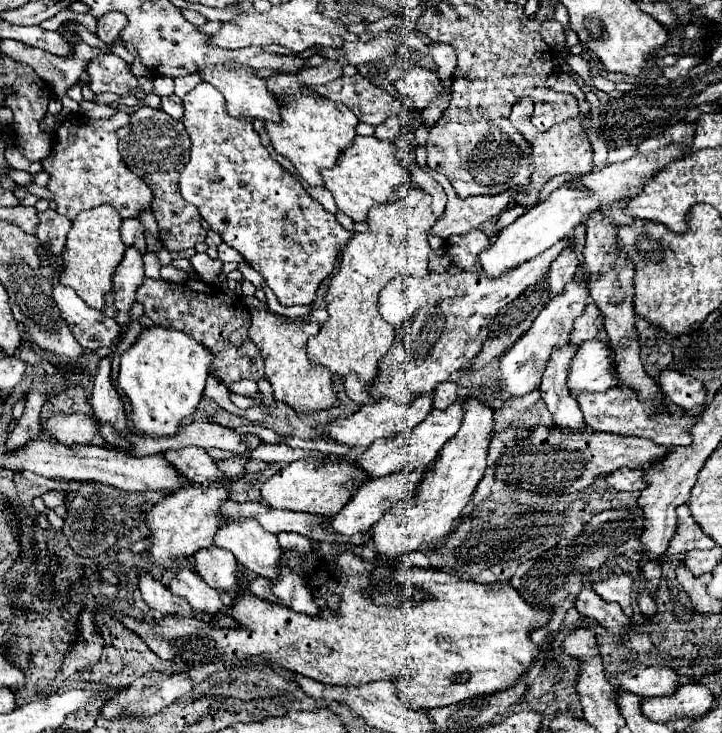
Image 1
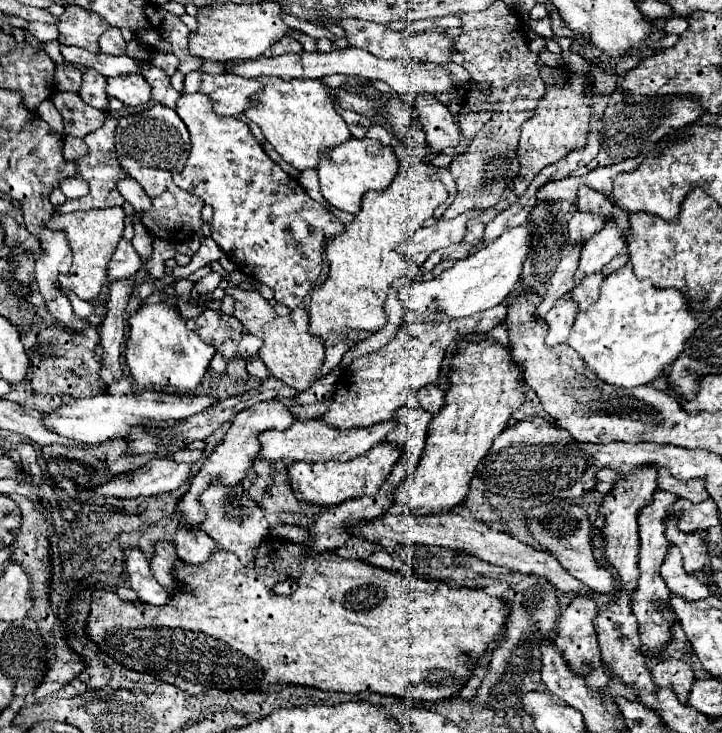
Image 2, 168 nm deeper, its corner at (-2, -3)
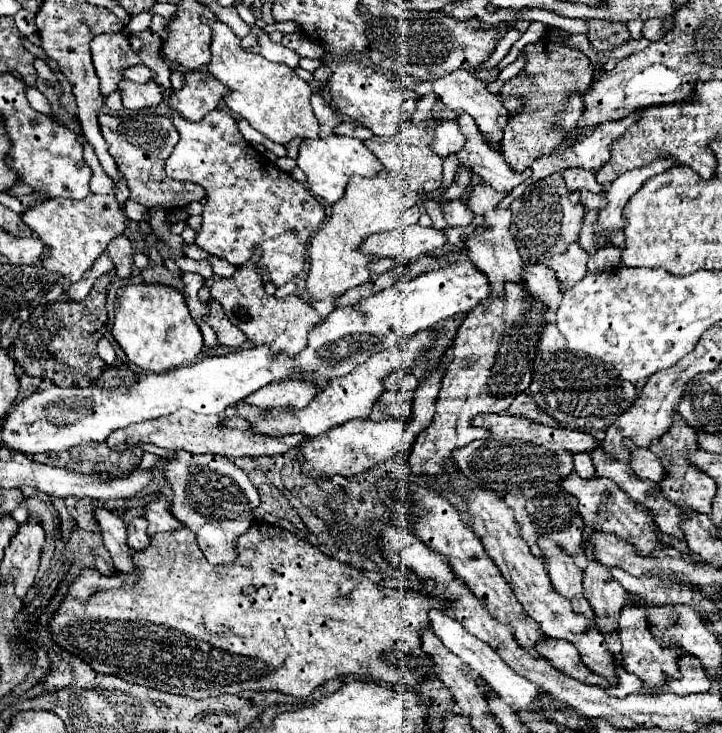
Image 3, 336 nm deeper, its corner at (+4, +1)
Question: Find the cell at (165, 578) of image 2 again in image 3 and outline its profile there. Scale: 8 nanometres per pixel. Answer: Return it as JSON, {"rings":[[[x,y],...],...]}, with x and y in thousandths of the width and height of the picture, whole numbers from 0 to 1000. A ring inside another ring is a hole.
{"rings":[[[184,707],[176,715],[176,729],[179,729],[179,748],[181,750],[198,750],[209,742],[209,734],[204,729],[204,709],[201,707]]]}

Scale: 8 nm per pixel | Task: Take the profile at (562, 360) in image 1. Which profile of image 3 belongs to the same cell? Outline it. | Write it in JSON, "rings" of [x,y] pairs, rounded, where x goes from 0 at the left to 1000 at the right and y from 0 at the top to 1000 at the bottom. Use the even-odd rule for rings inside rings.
{"rings":[[[733,360],[727,366],[727,382],[733,385],[730,393],[738,401],[738,407],[755,417],[755,426],[769,428],[780,407],[777,385],[771,382],[769,371],[755,360]]]}

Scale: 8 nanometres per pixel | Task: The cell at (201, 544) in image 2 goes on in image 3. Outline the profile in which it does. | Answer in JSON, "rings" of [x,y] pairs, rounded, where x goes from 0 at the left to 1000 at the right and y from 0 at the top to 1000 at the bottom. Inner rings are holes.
{"rings":[[[220,677],[215,685],[206,688],[206,696],[201,701],[206,720],[204,729],[212,731],[217,726],[231,726],[231,723],[248,723],[256,720],[256,715],[251,715],[240,701],[237,701],[237,685],[229,677]]]}

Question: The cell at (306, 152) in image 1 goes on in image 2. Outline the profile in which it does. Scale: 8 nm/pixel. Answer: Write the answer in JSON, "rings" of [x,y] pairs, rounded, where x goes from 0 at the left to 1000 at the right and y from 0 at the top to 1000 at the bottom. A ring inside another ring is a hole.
{"rings":[[[361,104],[359,109],[364,112],[364,120],[348,131],[348,139],[337,156],[364,177],[373,196],[414,235],[436,229],[442,224],[442,207],[453,207],[453,202],[470,199],[486,188],[478,164],[461,147],[453,117],[445,109],[389,109],[381,104]]]}

